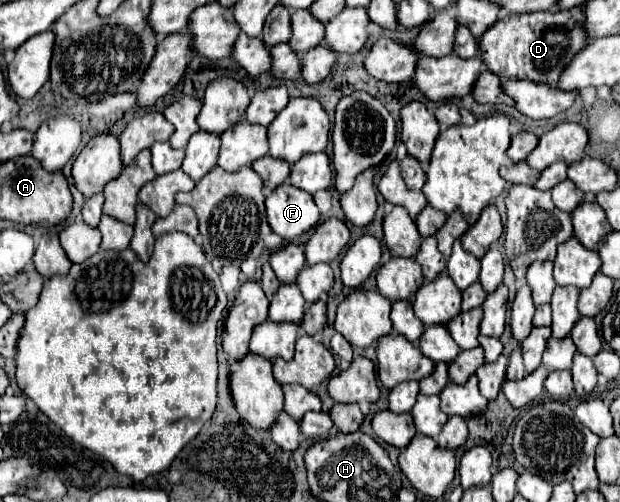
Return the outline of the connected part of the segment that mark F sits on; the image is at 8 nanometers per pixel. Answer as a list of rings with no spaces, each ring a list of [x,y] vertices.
[[[291,184],[279,186],[265,200],[269,226],[285,242],[293,242],[301,234],[319,224],[319,208],[311,194],[297,190]]]

